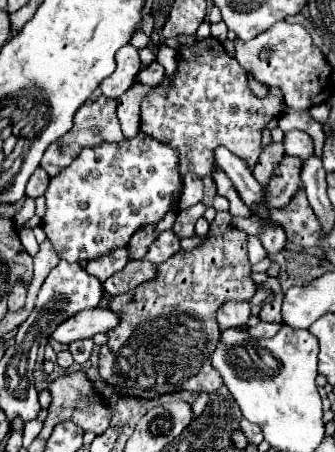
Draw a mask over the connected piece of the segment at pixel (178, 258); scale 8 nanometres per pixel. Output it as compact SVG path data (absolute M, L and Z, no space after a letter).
M218 212L210 224L208 240L194 250L180 250L174 258L156 266L156 278L140 284L138 288L112 296L110 308L122 314L122 322L108 332L108 342L100 348L100 374L102 378L116 386L122 394L134 394L140 398L154 398L164 392L216 392L224 382L220 372L212 366L212 354L220 344L220 326L216 322L216 312L228 300L252 300L256 294L256 284L252 280L252 264L246 250L246 232L230 226L232 216L228 212Z

